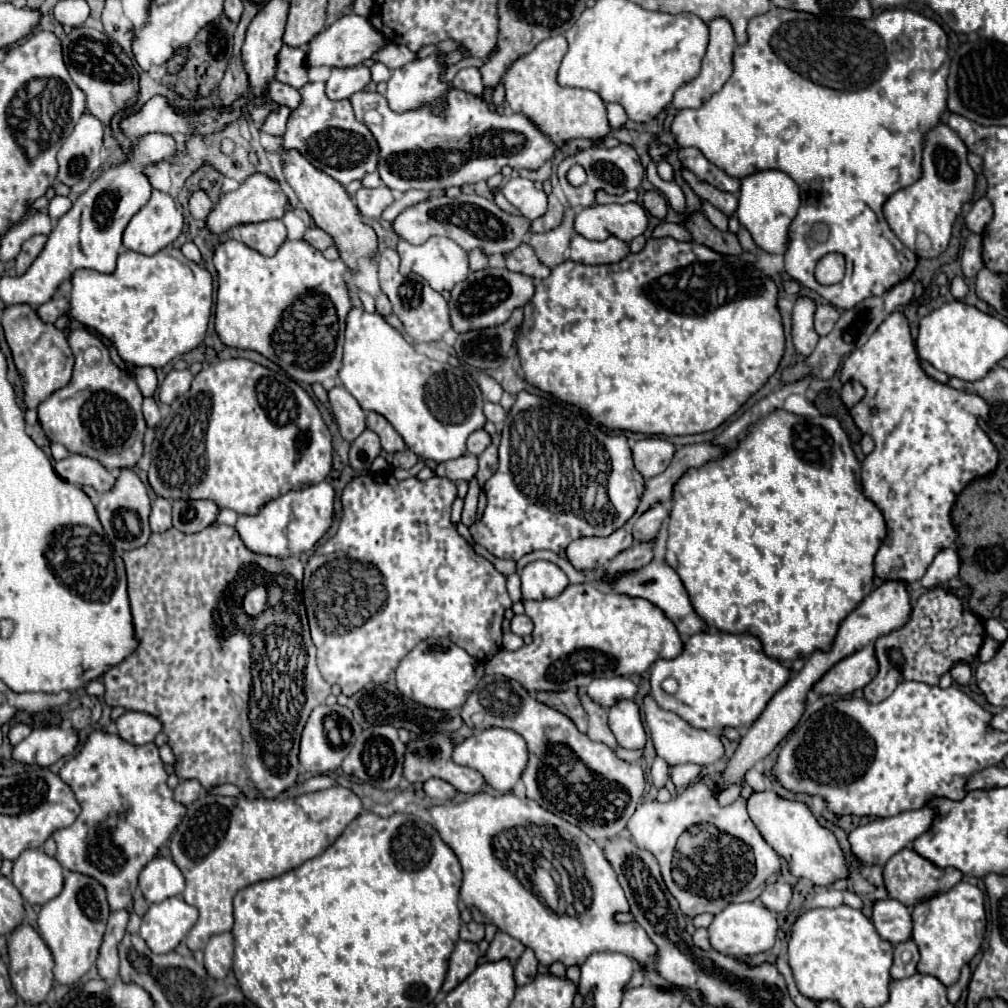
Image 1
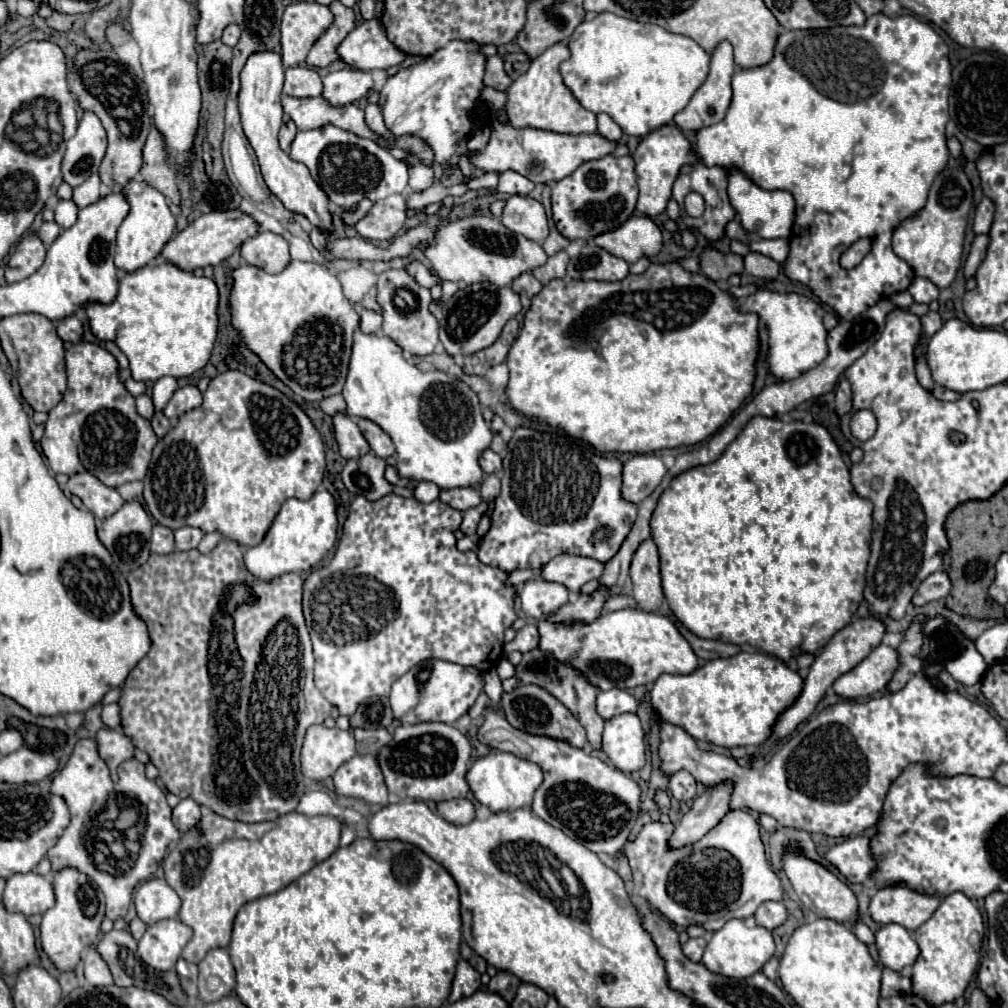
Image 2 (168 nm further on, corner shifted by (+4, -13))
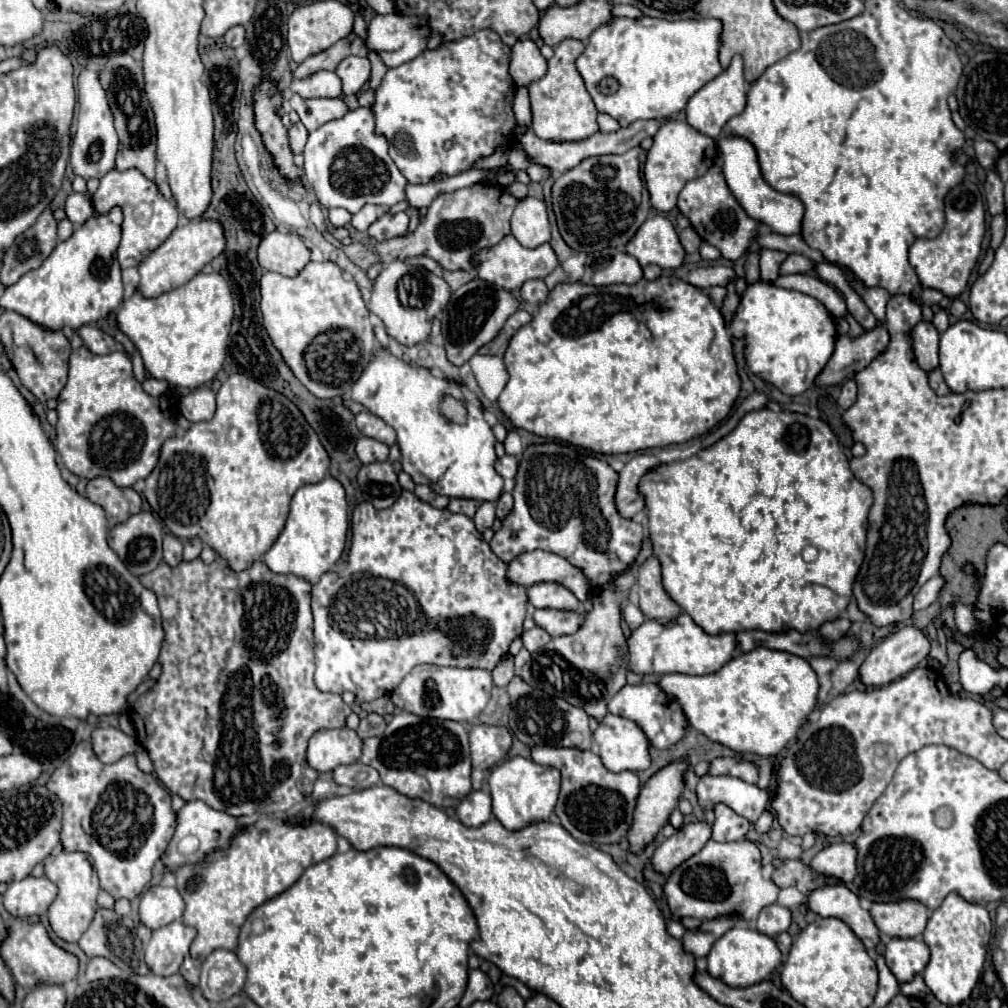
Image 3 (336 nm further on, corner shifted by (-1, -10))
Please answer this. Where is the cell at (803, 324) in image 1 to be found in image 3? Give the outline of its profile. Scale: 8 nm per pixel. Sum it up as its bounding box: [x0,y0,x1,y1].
[729,281,837,395]

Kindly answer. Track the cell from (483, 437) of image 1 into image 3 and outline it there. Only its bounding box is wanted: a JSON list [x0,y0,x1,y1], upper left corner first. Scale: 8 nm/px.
[495,455,519,479]

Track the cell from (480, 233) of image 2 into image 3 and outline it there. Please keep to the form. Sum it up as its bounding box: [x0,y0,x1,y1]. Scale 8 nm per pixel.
[475,235,559,291]

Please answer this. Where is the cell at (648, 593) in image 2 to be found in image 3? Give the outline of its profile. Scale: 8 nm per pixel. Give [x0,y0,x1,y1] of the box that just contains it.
[639,557,681,623]

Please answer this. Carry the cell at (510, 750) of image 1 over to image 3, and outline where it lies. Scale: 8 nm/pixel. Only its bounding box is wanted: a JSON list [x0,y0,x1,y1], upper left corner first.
[489,757,561,831]

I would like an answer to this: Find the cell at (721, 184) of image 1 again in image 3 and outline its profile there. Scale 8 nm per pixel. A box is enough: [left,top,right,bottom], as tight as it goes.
[677,165,761,261]

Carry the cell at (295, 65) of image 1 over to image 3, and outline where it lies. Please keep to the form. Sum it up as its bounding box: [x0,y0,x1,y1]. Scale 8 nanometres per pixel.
[291,71,343,99]

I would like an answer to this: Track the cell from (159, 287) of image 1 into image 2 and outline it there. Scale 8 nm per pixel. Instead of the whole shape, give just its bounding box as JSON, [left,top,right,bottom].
[84,262,218,382]

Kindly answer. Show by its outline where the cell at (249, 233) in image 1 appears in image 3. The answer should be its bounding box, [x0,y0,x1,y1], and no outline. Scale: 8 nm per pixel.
[259,231,311,277]

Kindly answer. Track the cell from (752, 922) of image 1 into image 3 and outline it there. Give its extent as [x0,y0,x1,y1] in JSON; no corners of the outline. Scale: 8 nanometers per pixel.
[707,929,781,987]

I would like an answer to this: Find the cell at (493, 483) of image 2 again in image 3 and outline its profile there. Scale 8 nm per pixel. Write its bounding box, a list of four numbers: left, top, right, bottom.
[497,493,513,521]

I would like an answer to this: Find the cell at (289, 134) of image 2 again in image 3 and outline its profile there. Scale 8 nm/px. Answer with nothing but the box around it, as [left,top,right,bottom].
[289,123,307,153]

